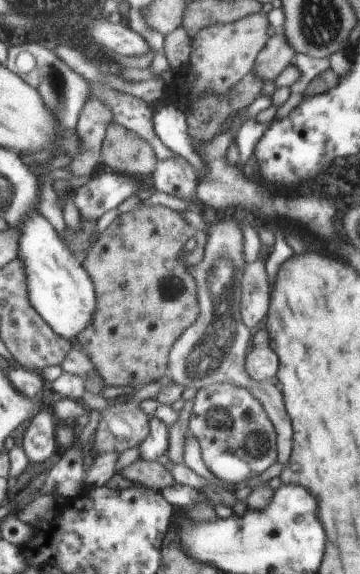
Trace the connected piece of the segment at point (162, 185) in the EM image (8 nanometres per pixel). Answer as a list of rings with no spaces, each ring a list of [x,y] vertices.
[[[178,156],[176,159],[157,161],[151,177],[154,192],[190,201],[196,211],[201,212],[204,205],[196,197],[197,175],[183,158]]]

